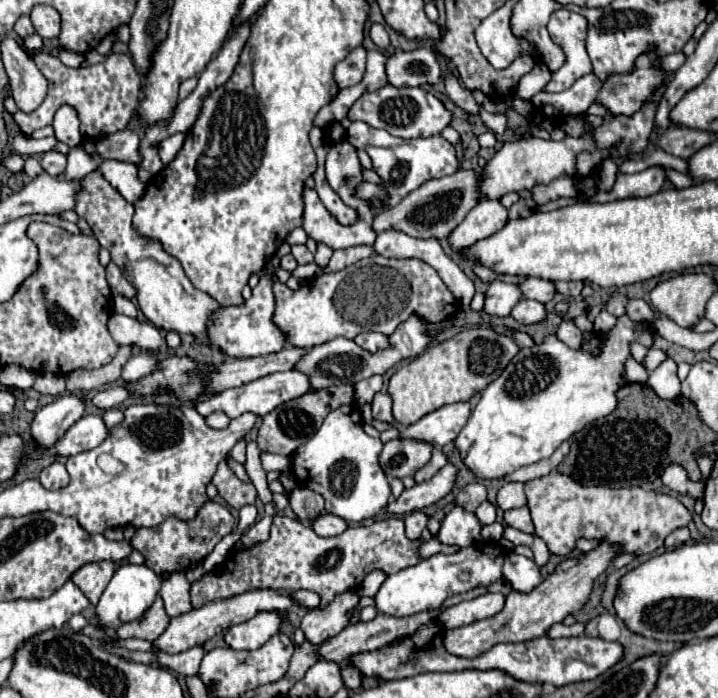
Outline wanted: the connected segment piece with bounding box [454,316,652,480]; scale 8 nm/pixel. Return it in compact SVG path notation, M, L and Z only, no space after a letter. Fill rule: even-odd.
M622 316L608 336L592 336L590 344L584 344L582 350L568 348L556 340L556 336L546 336L546 340L534 348L522 348L510 360L504 372L482 390L480 402L454 440L464 466L482 480L504 478L522 466L548 458L564 440L582 430L586 424L608 416L608 412L616 408L616 390L622 386L624 360L630 356L628 344L632 340L638 340L644 346L652 346L652 334L646 330L646 324L636 324L628 320L628 316ZM592 352L596 352L598 358L594 358Z

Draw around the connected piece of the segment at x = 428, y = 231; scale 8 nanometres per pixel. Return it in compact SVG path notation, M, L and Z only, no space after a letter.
M456 170L450 176L442 178L432 178L426 180L420 188L412 190L408 196L402 198L402 202L394 208L388 208L384 212L378 212L372 228L374 232L384 232L384 230L398 230L404 232L412 238L448 238L450 232L464 220L468 210L472 210L480 198L478 194L478 184L480 184L480 174L476 170Z

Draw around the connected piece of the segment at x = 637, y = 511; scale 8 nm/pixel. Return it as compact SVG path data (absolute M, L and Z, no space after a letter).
M552 472L548 476L528 480L524 484L524 490L526 490L528 508L532 512L532 522L536 526L536 536L540 536L546 542L548 550L552 554L558 554L558 556L566 556L568 552L572 552L578 538L612 540L612 542L620 542L624 546L624 552L654 554L664 544L664 538L672 530L688 526L690 520L692 520L692 514L676 498L672 498L668 494L652 492L652 490L642 490L638 486L634 486L634 488L618 488L618 490L612 490L608 486L580 486L570 476Z

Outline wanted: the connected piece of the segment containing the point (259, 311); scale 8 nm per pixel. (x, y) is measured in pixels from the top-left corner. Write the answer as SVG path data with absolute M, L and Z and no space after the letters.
M260 272L260 282L252 292L252 298L240 306L220 308L212 314L212 324L208 326L210 342L220 348L226 356L232 358L252 358L252 356L266 356L280 352L288 340L286 334L272 322L274 316L274 294L272 294L272 280Z

